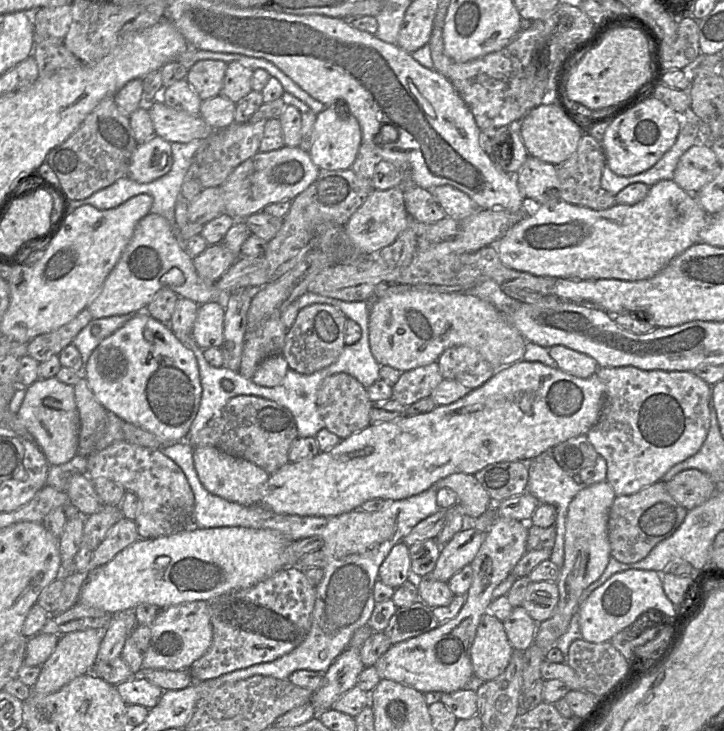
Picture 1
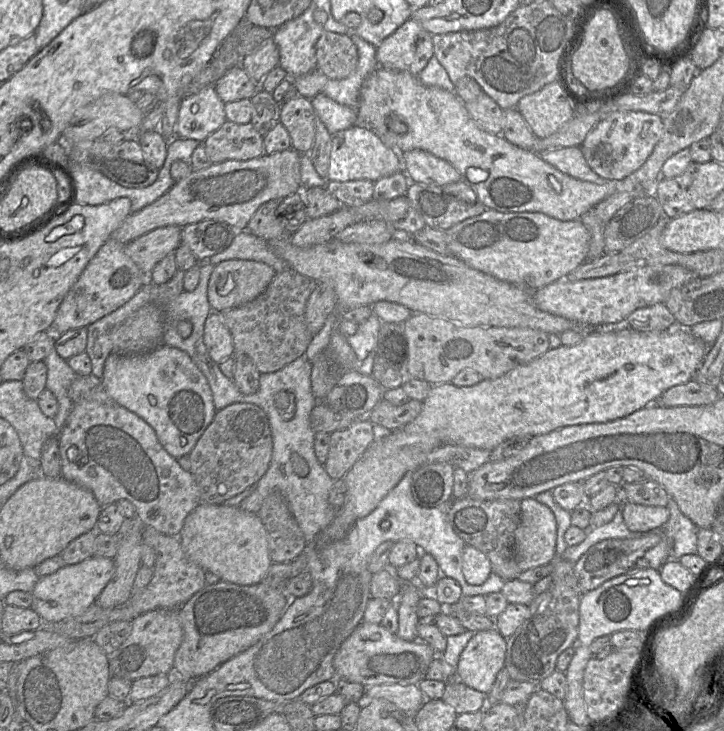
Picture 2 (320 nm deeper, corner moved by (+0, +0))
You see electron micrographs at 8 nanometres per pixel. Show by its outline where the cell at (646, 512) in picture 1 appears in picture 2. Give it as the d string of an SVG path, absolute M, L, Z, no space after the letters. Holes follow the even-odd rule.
M626 502L622 510L626 527L632 532L647 533L661 528L669 519L667 507L647 506Z

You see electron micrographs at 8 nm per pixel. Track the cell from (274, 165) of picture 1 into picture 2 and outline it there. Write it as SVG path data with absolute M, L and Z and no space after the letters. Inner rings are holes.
M293 148L241 161L228 160L192 170L162 197L140 211L131 213L110 239L128 244L140 236L165 226L185 227L203 220L218 220L237 231L246 231L253 214L270 200L281 200L301 191L300 156Z

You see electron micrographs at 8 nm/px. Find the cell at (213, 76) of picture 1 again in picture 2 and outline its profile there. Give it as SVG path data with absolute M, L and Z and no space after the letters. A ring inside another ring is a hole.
M241 65L228 70L213 87L223 103L250 99L260 88L259 83L255 82Z

